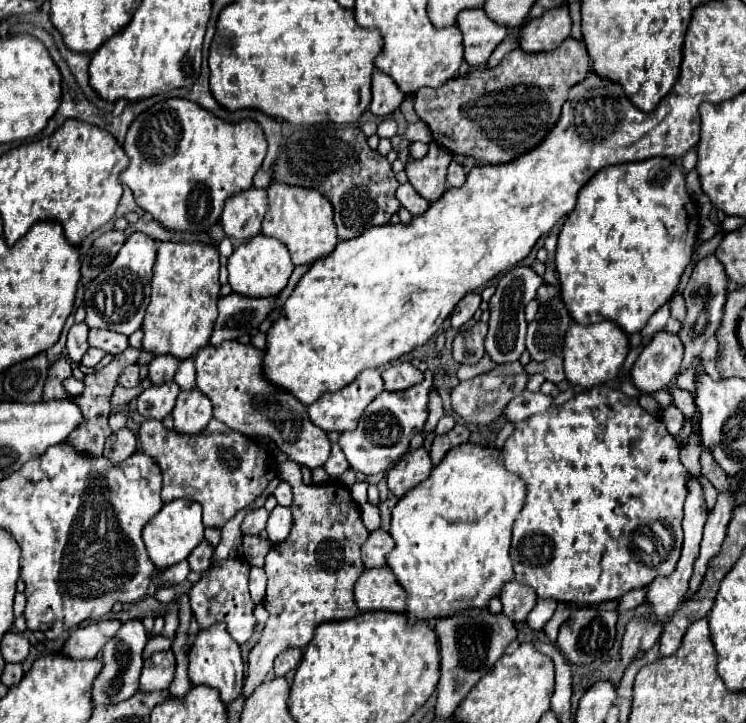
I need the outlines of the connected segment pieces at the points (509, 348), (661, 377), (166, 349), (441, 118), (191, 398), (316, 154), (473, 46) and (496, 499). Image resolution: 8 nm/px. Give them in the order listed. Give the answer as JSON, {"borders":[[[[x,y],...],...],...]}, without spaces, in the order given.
{"borders":[[[[515,266],[507,274],[501,276],[493,298],[489,300],[491,318],[489,318],[489,332],[485,338],[485,352],[491,356],[495,364],[515,362],[525,352],[527,322],[525,322],[523,310],[531,300],[535,300],[541,284],[543,284],[541,276],[537,276],[529,266]]],[[[659,330],[633,364],[633,384],[647,394],[665,388],[675,378],[683,354],[685,348],[679,334]]],[[[161,242],[157,252],[157,262],[153,266],[153,294],[143,320],[143,350],[153,354],[173,354],[179,360],[185,360],[195,354],[195,350],[209,344],[213,324],[217,318],[217,300],[219,300],[219,252],[215,246],[203,242]]],[[[569,38],[551,52],[509,52],[495,68],[477,68],[467,76],[451,78],[439,90],[415,92],[415,112],[429,126],[433,140],[453,152],[473,156],[479,164],[509,162],[535,148],[555,126],[567,88],[589,72],[585,44]]],[[[199,388],[179,392],[177,404],[173,408],[173,418],[175,418],[175,430],[177,432],[197,434],[207,426],[211,416],[213,416],[211,400]]],[[[317,124],[295,130],[283,142],[283,152],[273,168],[273,180],[317,188],[335,208],[335,224],[341,240],[355,238],[371,226],[381,226],[401,208],[395,198],[399,182],[391,164],[377,150],[369,148],[365,134],[357,126]]],[[[467,8],[459,12],[457,26],[463,32],[463,46],[465,46],[465,60],[471,66],[487,64],[495,46],[507,36],[509,28],[487,20],[483,8]]],[[[471,442],[459,444],[459,448],[451,448],[451,452],[433,466],[431,476],[419,484],[419,488],[403,496],[393,508],[389,534],[395,540],[395,550],[389,552],[387,566],[409,594],[409,620],[431,620],[459,608],[483,608],[493,596],[499,596],[501,586],[513,578],[509,558],[511,526],[525,504],[527,486],[521,476],[503,466],[499,448]]]]}

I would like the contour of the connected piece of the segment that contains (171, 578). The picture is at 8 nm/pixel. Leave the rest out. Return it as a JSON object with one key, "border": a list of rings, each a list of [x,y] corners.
{"border":[[[183,560],[179,564],[175,564],[173,568],[167,568],[165,574],[161,576],[159,580],[159,586],[163,586],[163,582],[169,582],[169,584],[183,584],[187,580],[187,574],[189,574],[189,564]]]}

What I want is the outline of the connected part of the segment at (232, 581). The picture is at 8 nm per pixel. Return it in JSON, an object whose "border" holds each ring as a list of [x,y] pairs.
{"border":[[[241,558],[235,560],[223,560],[219,562],[207,578],[203,578],[201,582],[197,582],[191,590],[189,590],[189,598],[191,598],[191,610],[199,622],[199,628],[209,628],[211,624],[217,622],[225,622],[229,634],[233,636],[233,640],[237,644],[245,644],[255,628],[255,616],[253,616],[253,600],[251,594],[247,590],[247,578],[249,578],[249,564]]]}

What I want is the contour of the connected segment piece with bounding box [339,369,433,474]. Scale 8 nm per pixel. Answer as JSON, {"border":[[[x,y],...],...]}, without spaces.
{"border":[[[427,369],[423,384],[411,386],[401,392],[387,392],[387,390],[381,392],[361,416],[357,428],[347,430],[339,436],[339,446],[351,470],[363,474],[379,474],[409,450],[411,438],[423,428],[427,420],[427,394],[431,384],[433,384],[433,371]]]}

